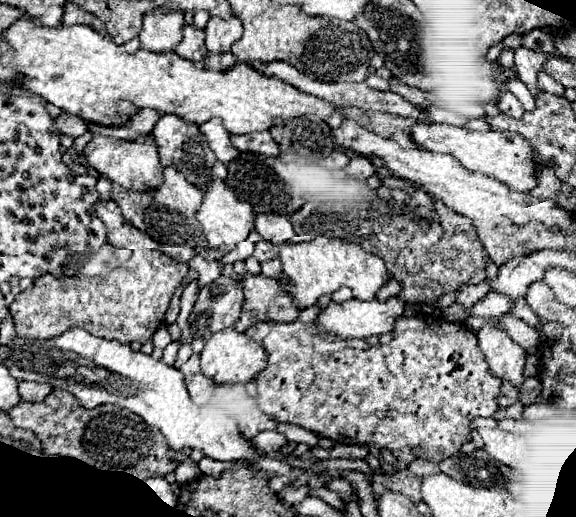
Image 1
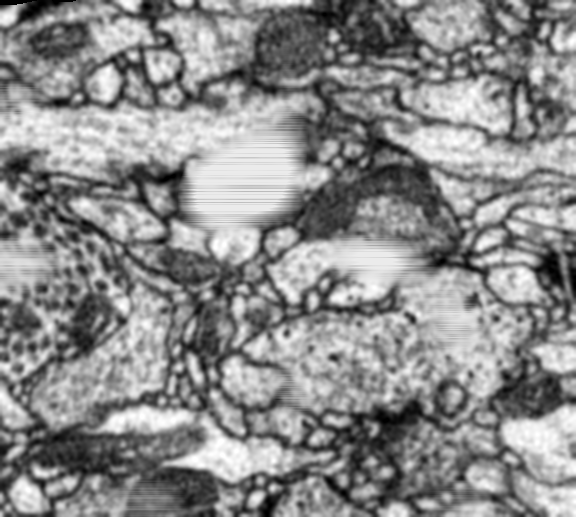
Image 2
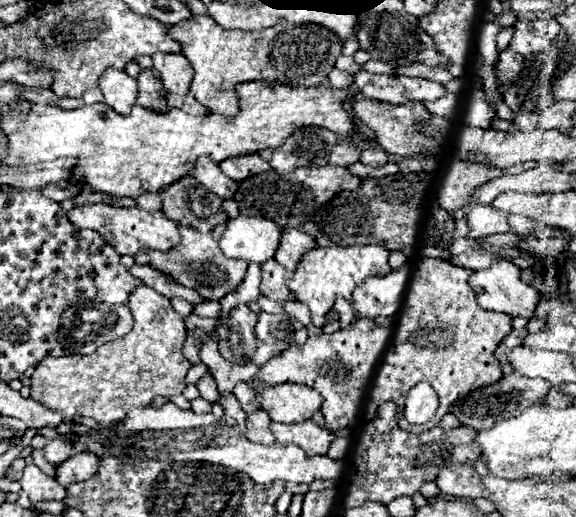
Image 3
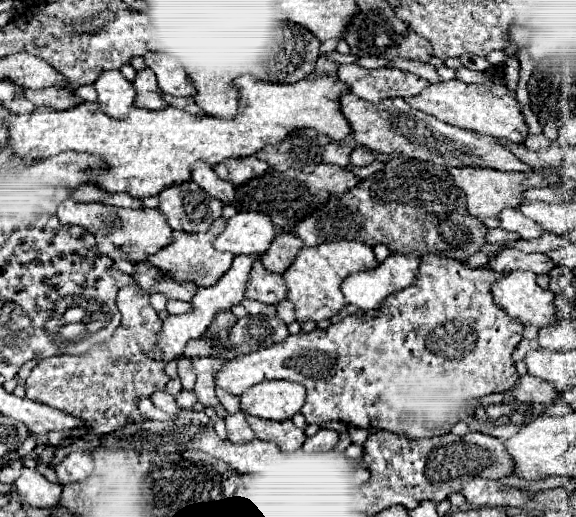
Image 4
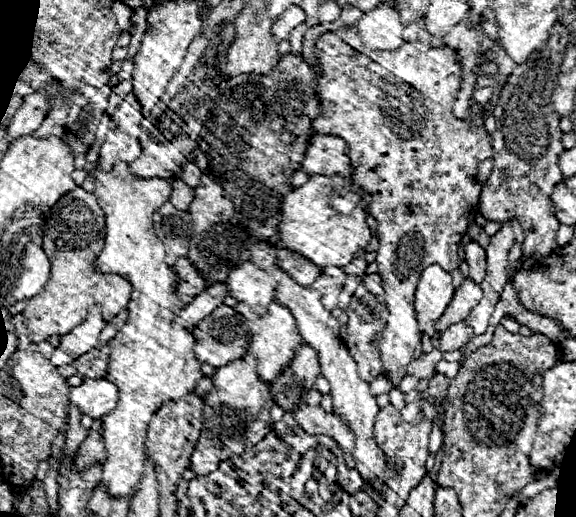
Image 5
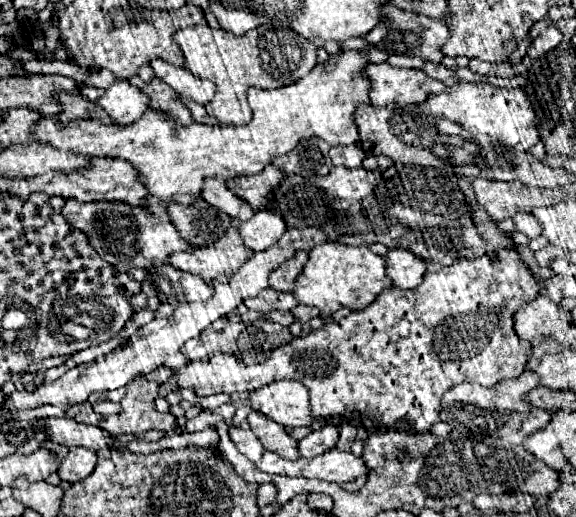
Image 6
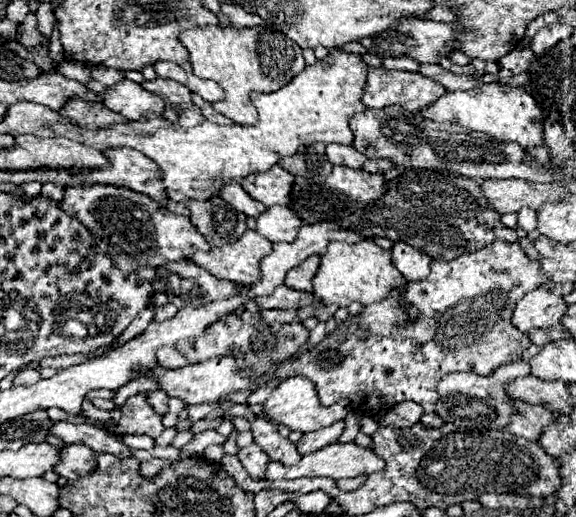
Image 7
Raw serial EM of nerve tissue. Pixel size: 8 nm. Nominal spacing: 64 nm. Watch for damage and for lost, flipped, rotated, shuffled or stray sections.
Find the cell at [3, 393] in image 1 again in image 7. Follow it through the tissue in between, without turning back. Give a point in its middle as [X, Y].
[38, 496]

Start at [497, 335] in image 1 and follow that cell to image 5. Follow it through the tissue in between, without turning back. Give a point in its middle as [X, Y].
[380, 28]

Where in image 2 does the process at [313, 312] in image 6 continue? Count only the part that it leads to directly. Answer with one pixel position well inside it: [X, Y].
[263, 288]

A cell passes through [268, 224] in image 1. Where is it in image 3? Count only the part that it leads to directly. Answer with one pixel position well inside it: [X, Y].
[295, 242]

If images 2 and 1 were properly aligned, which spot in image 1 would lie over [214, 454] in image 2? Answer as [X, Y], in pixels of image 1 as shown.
[171, 413]

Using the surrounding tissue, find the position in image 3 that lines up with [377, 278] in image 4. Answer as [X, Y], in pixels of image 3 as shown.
[392, 282]

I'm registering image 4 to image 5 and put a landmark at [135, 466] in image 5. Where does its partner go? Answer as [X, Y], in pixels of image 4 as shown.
[53, 146]

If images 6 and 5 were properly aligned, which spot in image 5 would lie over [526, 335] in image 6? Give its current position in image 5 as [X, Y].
[406, 38]

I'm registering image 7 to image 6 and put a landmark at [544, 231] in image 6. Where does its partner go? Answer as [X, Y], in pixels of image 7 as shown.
[542, 223]

